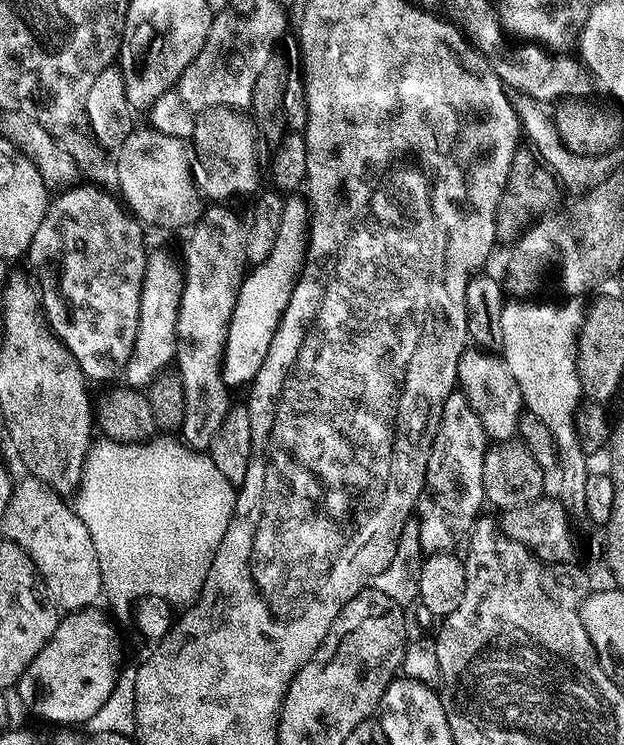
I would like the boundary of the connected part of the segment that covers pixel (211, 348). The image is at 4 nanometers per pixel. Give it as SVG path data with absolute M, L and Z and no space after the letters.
M208 206L203 209L198 223L191 229L192 242L188 246L188 268L184 272L184 289L180 295L178 310L178 330L176 331L175 371L178 373L184 397L186 398L186 414L178 429L183 443L193 450L211 449L214 434L218 434L218 426L226 418L230 401L228 383L222 378L224 365L224 347L226 334L230 326L230 318L234 314L234 306L238 302L238 290L246 275L246 242L248 241L249 225L228 206Z

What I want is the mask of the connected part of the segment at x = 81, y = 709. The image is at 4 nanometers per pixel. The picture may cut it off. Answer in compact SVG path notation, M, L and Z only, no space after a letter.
M93 606L90 608L80 608L77 612L70 612L61 615L56 621L56 629L54 634L46 642L46 646L42 646L42 650L38 650L38 654L30 662L30 666L20 676L20 682L18 685L18 691L20 696L24 699L24 704L28 708L32 708L32 712L36 716L41 716L44 720L49 720L52 724L60 724L56 726L84 726L87 722L95 721L98 710L102 710L102 702L106 702L106 698L110 698L110 690L114 690L116 685L116 678L118 675L118 663L116 659L120 656L120 644L116 641L116 632L112 629L112 624L108 621L108 616L104 612L99 612L99 607Z

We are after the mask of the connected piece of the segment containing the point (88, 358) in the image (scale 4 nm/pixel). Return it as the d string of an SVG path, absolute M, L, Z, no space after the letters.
M91 182L77 183L53 195L27 251L36 264L55 256L60 263L64 316L53 315L50 323L56 338L70 350L89 381L110 379L132 357L149 254L140 221L112 196L109 189Z

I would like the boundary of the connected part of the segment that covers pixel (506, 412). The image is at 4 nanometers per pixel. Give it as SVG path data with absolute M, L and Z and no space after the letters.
M475 346L465 347L458 362L456 375L459 391L467 394L472 409L478 414L484 432L492 442L512 442L517 439L520 418L525 411L524 399L499 355Z

